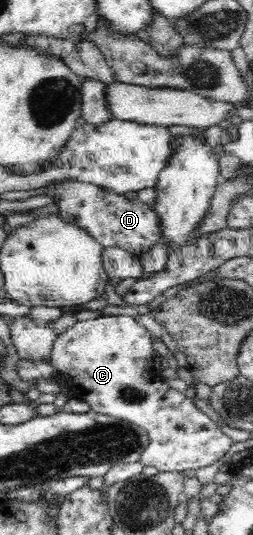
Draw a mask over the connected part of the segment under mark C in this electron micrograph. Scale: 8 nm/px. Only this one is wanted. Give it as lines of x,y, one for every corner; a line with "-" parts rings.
99,315
95,320
77,322
56,336
50,358
56,370
64,377
72,398
86,402
92,412
134,423
147,432
150,441
141,453
141,464
155,466
159,472
182,472
209,466
233,446
233,440
221,432
215,420
197,408
193,399
171,389
163,378
151,371
147,363
154,352
154,341
151,338
153,336
150,332
138,324
133,316

